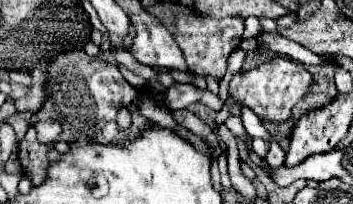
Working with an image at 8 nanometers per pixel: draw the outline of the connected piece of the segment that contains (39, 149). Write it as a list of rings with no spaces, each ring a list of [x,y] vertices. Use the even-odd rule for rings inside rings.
[[[31,125],[27,135],[23,137],[23,141],[19,143],[19,161],[23,167],[23,175],[29,177],[33,187],[41,185],[45,181],[47,167],[49,167],[47,153],[49,153],[49,149],[37,141],[35,127]]]

